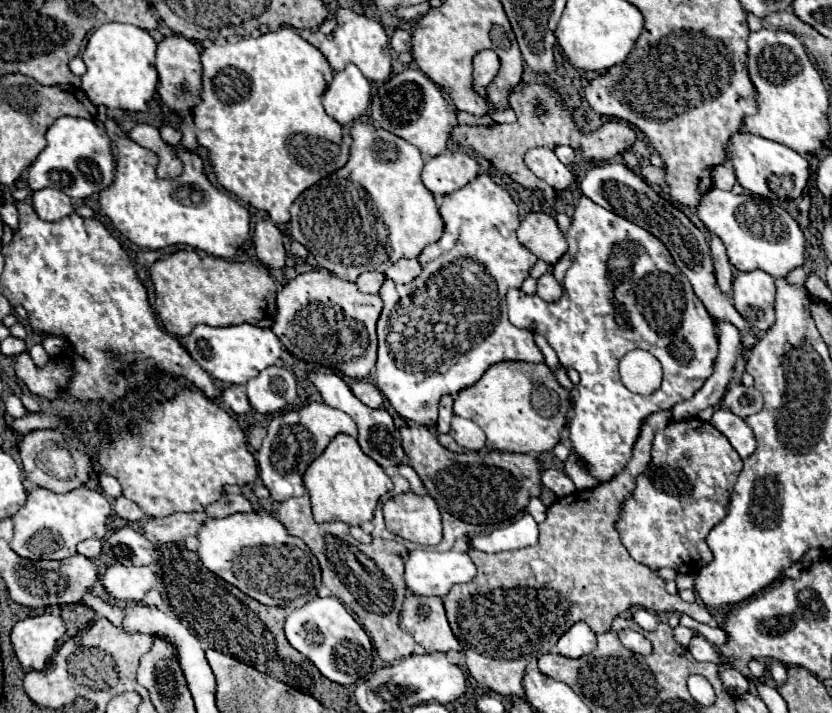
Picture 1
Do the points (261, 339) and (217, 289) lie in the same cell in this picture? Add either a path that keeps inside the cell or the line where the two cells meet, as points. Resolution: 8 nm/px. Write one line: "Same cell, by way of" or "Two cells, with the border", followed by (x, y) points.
Two cells, with the border (180, 338), (189, 335), (200, 324), (226, 327), (248, 323), (252, 324), (252, 326), (264, 327), (265, 329), (271, 328)

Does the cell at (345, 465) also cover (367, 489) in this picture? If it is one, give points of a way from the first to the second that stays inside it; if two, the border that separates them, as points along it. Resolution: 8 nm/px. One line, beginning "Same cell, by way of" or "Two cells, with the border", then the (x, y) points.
Same cell, by way of (366, 490)

